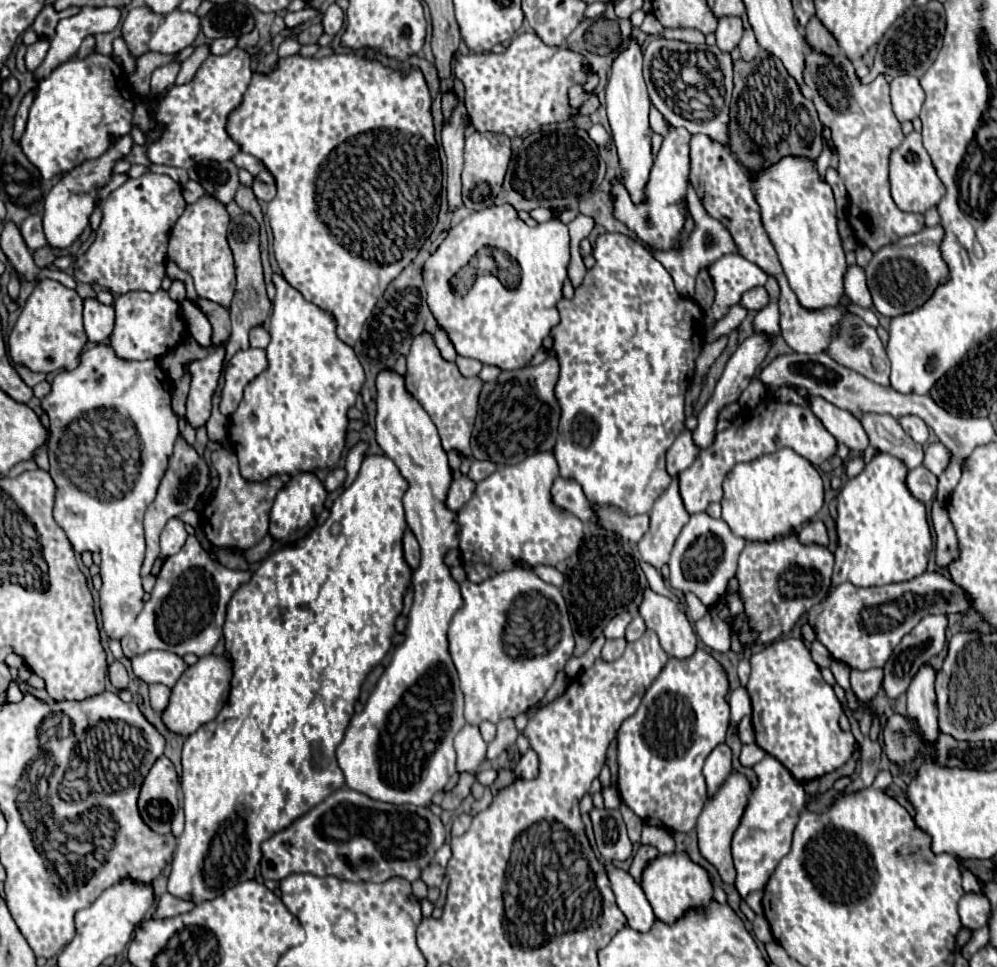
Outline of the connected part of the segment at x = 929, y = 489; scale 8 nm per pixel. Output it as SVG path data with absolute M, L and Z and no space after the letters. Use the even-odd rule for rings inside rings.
M917 467L917 469L911 469L909 471L909 477L907 477L907 485L909 485L909 491L923 503L929 503L933 497L935 497L935 491L937 491L937 477L933 473L929 473L927 467Z

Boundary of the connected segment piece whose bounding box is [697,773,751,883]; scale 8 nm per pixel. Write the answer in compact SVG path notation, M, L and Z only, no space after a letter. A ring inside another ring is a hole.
M731 773L729 779L723 783L723 787L717 791L717 795L705 803L705 807L697 819L699 853L719 871L723 883L735 883L735 867L733 867L733 859L731 859L731 837L741 821L741 813L745 811L749 793L751 793L749 781L739 773Z

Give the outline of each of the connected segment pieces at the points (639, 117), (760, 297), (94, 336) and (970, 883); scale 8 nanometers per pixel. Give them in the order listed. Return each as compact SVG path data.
M631 41L629 49L625 49L625 53L617 57L617 61L613 61L611 77L607 83L607 117L609 117L609 125L613 131L613 139L615 139L615 147L619 155L621 183L629 191L635 205L647 201L645 185L649 181L649 173L653 167L653 147L651 147L653 131L649 127L651 99L649 99L647 85L641 73L641 63L643 63L641 47L635 41Z
M761 287L761 289L745 291L745 293L741 295L739 305L743 305L743 307L749 309L749 311L759 311L761 307L765 307L765 301L767 301L767 291L765 291L765 287Z
M87 299L83 319L85 319L87 337L91 339L91 343L103 343L111 337L113 325L115 325L113 307L107 307L97 299Z
M965 869L962 872L962 887L966 893L979 893L981 891L981 886L978 882L977 877L975 877L974 874L968 869Z

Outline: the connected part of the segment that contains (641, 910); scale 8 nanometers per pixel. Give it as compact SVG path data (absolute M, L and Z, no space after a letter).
M605 863L605 871L609 873L611 887L617 897L617 905L625 913L629 927L633 927L635 931L647 933L653 927L657 917L655 917L643 889L633 881L633 877L627 871L615 869L609 863Z

